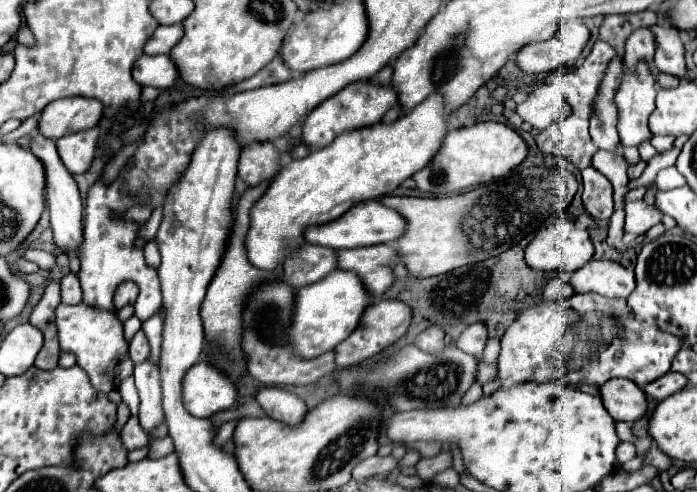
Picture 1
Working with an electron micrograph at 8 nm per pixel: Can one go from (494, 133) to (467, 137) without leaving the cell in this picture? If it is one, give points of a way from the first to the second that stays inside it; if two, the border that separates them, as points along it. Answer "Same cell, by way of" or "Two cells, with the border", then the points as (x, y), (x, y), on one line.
Same cell, by way of (481, 137)

